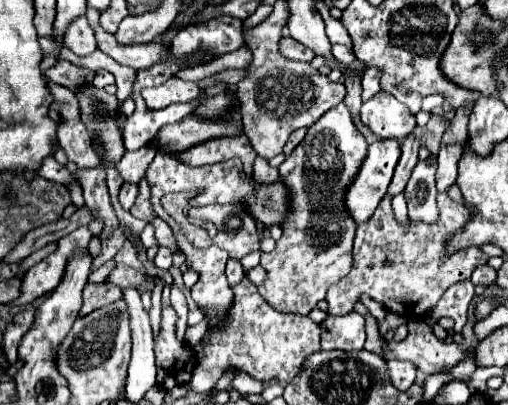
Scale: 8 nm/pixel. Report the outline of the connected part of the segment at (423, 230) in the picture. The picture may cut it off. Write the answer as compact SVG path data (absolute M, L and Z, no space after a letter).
M438 192L438 198L436 198L438 200L438 220L434 224L408 220L408 224L402 226L394 218L390 200L392 200L392 196L386 194L380 200L380 204L378 204L376 212L372 214L372 218L358 226L356 240L354 240L354 266L352 266L352 270L350 270L350 274L346 278L342 278L334 286L330 286L328 292L326 292L326 302L328 302L328 314L330 316L346 316L346 314L350 314L354 310L354 304L360 300L360 296L368 296L368 298L380 302L388 312L410 316L410 318L422 318L422 316L426 316L426 312L430 312L438 304L442 294L452 284L462 282L462 280L470 280L470 274L478 266L488 262L488 256L476 246L460 250L456 254L446 252L446 244L444 244L446 239L456 232L458 226L462 226L464 222L470 219L468 209L462 204L453 201L448 194Z

